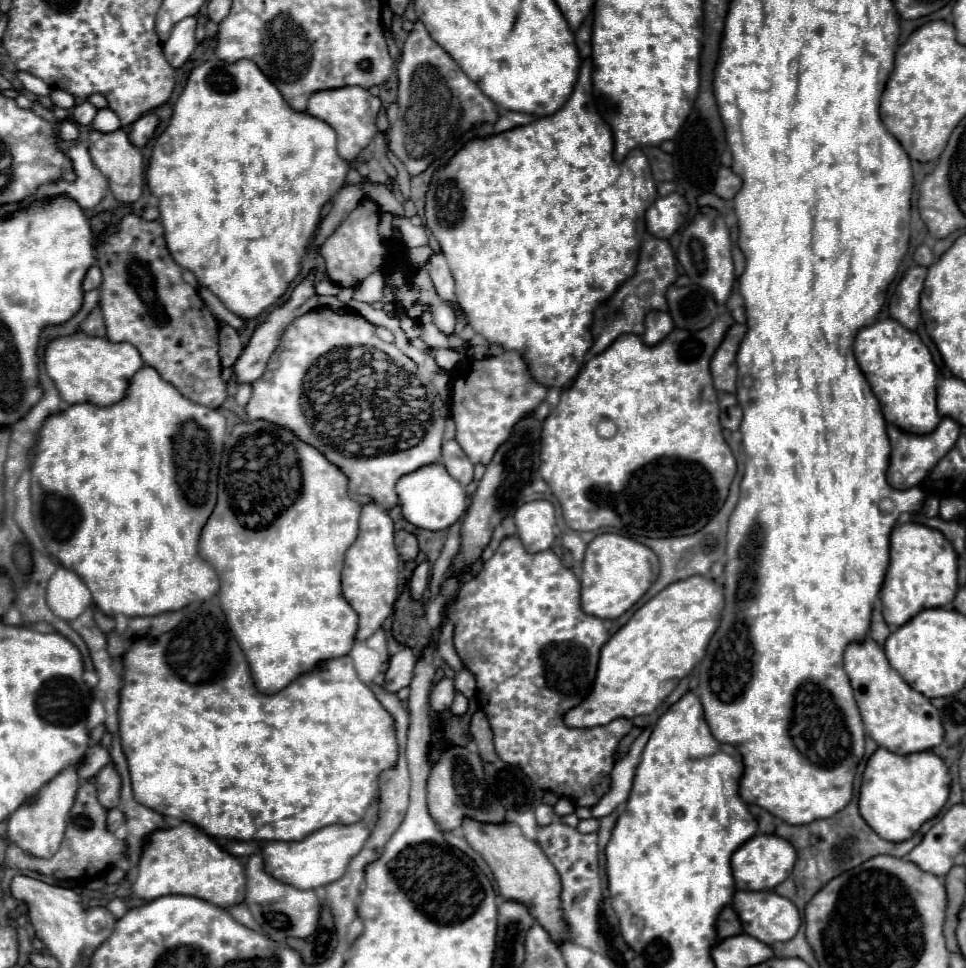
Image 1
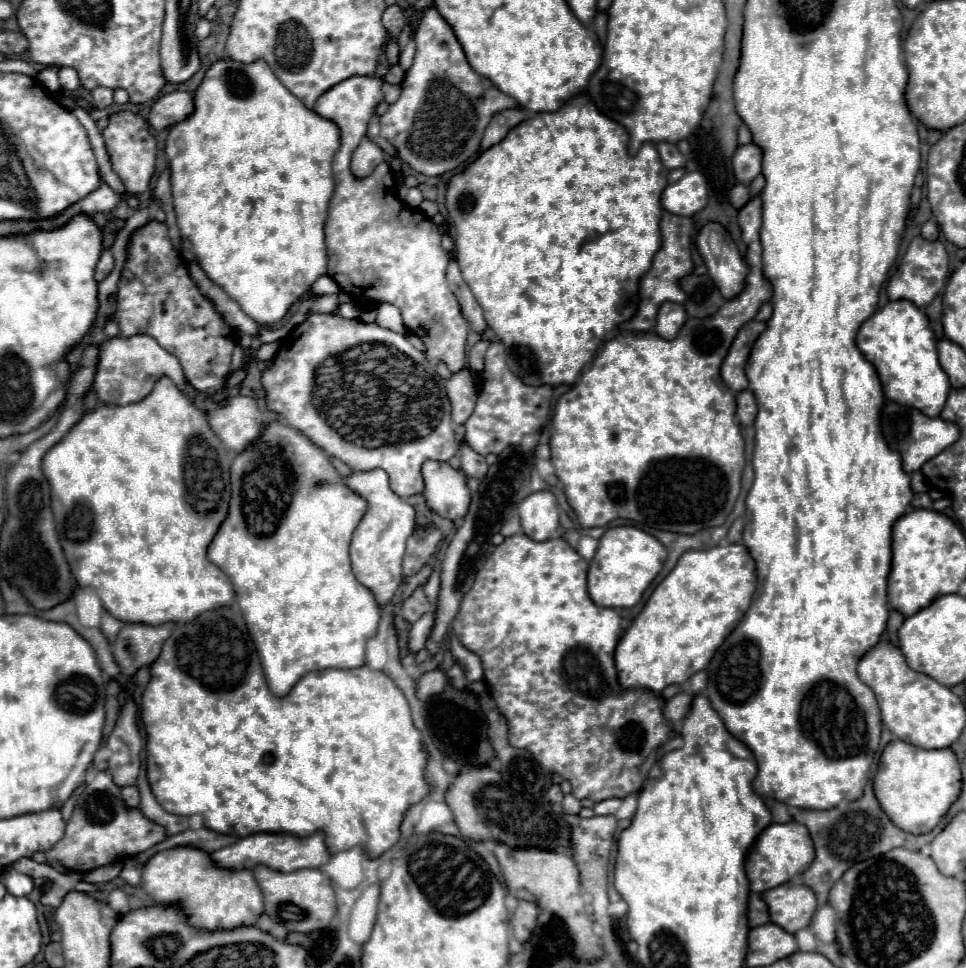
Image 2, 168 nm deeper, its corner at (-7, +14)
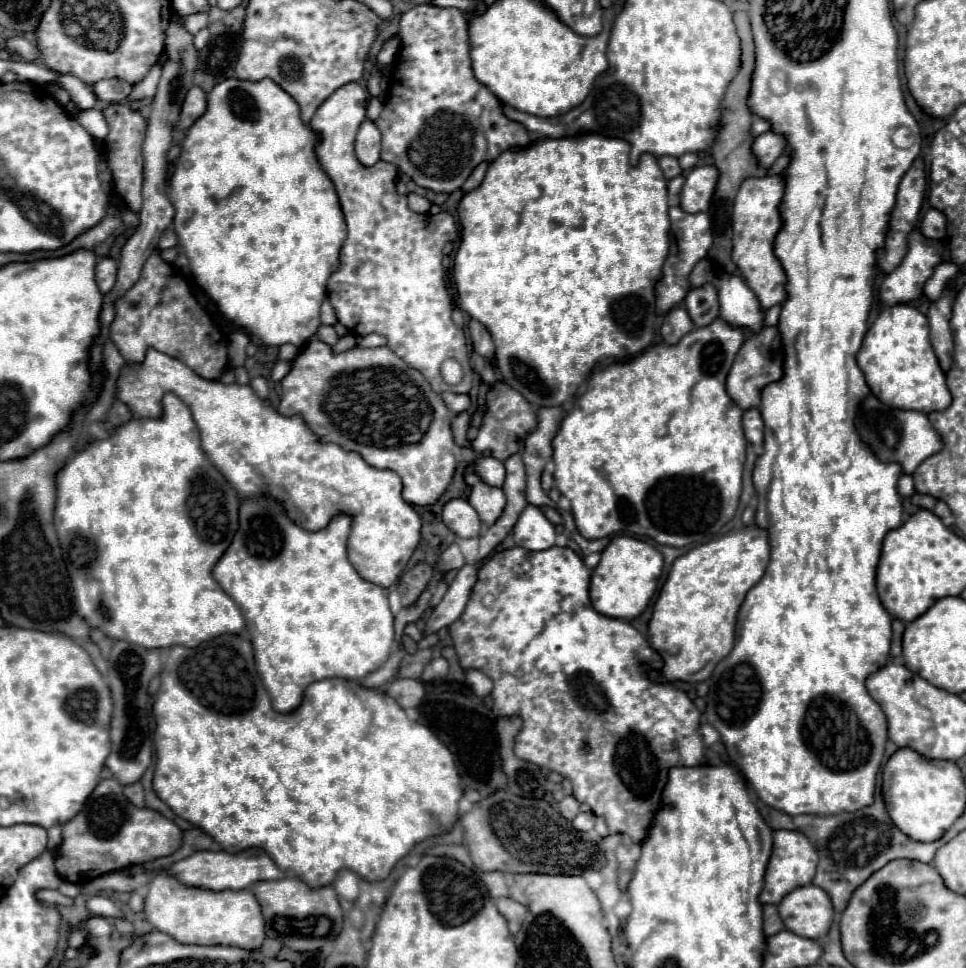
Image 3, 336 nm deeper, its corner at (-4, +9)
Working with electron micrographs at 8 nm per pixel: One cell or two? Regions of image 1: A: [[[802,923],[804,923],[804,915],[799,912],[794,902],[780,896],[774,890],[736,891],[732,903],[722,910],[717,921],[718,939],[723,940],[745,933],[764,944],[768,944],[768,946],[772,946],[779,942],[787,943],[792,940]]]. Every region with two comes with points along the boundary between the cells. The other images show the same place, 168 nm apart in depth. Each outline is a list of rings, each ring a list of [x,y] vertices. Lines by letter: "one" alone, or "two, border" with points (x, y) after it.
A: two, border (731, 903), (740, 920), (743, 932)

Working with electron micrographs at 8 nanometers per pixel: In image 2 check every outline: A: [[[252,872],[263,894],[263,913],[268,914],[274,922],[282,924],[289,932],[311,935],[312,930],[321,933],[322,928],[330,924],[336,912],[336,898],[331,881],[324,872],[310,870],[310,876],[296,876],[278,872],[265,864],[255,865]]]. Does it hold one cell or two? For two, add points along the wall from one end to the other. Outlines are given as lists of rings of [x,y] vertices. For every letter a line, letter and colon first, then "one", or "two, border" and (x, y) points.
A: one

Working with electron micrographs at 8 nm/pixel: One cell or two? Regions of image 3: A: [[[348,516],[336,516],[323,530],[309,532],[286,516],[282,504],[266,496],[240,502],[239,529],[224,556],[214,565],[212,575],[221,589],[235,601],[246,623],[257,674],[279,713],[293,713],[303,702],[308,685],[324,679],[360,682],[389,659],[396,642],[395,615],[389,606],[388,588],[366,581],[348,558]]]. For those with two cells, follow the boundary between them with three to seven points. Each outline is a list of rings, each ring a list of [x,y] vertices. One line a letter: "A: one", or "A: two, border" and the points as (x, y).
A: one

